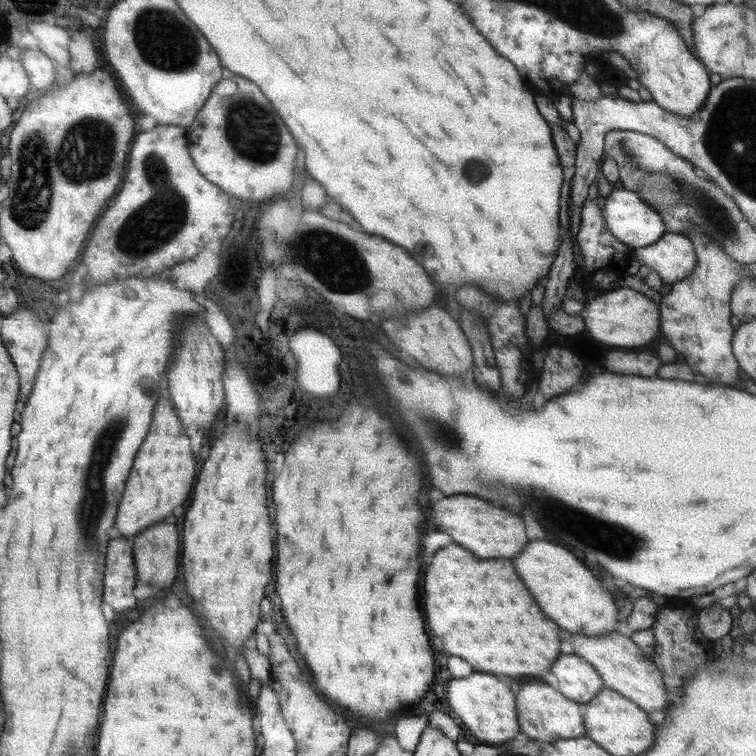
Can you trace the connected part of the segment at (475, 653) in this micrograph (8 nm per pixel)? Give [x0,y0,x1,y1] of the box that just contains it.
[425,544,561,678]

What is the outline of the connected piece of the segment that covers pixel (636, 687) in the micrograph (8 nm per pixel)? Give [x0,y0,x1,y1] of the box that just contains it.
[571,632,669,712]

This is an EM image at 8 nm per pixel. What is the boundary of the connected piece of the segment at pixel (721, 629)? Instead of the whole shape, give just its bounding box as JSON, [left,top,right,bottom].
[697,604,735,642]

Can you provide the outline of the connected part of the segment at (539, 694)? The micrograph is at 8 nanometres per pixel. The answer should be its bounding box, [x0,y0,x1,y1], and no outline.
[519,682,585,744]

